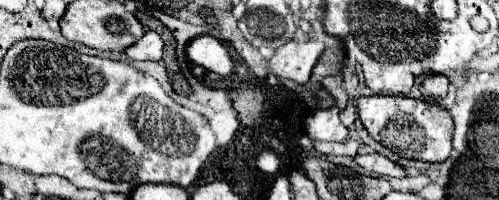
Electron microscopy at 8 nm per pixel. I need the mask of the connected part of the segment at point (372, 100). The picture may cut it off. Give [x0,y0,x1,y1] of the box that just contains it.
[358,94,454,162]

